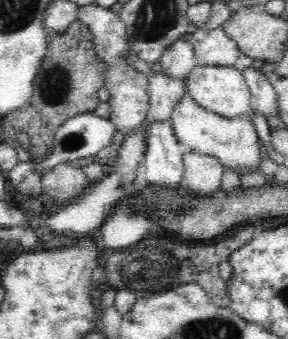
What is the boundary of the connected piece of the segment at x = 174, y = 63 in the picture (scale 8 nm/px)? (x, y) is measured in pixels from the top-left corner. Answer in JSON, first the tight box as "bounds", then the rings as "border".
{"bounds":[159,38,198,79],"border":[[[182,38],[177,39],[171,46],[168,46],[159,60],[160,72],[169,75],[171,78],[185,79],[190,72],[198,66],[191,42],[185,42]]]}

